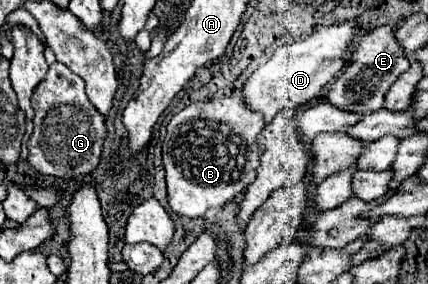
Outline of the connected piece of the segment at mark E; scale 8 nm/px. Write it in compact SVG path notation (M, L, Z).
M386 23L360 39L358 49L352 53L352 61L340 71L338 81L334 81L334 85L328 91L328 99L332 105L352 113L374 113L382 109L386 91L410 67L404 49L394 37L396 27L398 23Z

